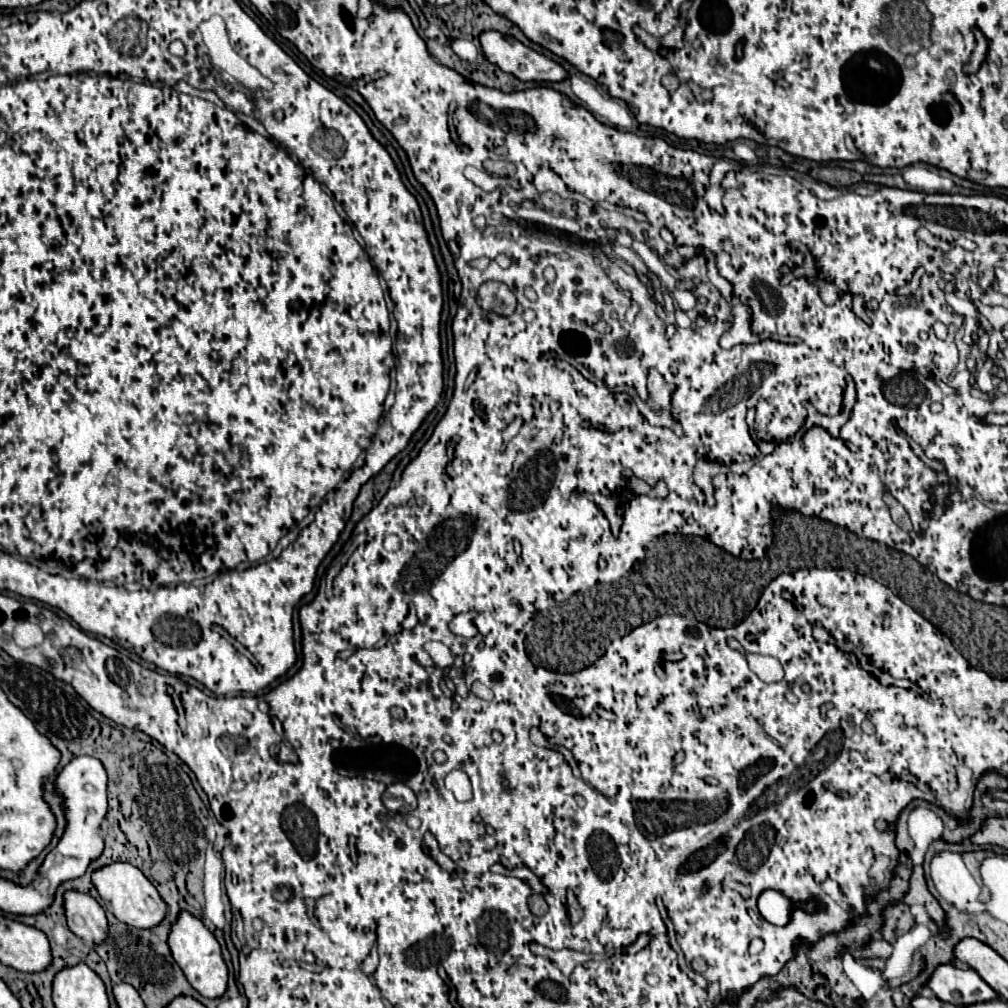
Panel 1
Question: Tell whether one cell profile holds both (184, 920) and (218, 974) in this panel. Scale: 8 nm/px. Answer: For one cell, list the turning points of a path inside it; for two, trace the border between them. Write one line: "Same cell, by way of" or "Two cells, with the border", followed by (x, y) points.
Same cell, by way of (202, 960)

